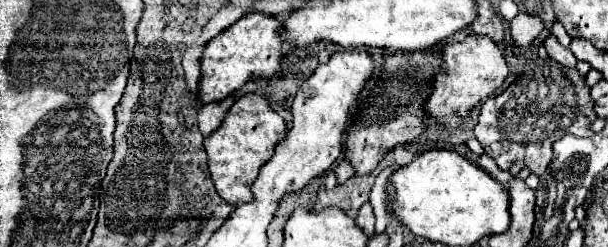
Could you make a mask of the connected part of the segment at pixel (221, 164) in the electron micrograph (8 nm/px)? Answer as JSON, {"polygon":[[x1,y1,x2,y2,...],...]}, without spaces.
{"polygon":[[247,93,233,103,223,117,221,125,205,139,209,173,217,193,231,205,253,201,251,185,259,175,259,169,273,157,275,145,287,137,287,125,269,103,255,93]]}

